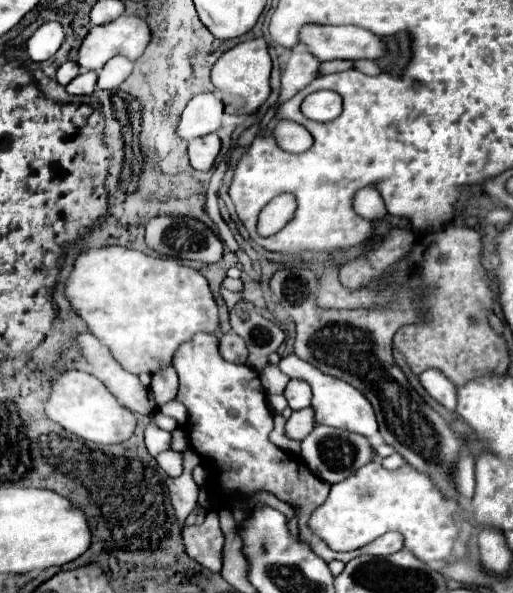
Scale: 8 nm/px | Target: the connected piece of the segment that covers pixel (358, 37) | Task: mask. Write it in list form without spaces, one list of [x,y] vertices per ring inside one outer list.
[[[306,24],[300,30],[300,44],[324,60],[376,60],[384,54],[384,42],[358,26],[322,26]]]

